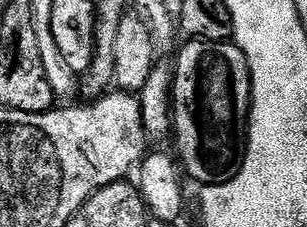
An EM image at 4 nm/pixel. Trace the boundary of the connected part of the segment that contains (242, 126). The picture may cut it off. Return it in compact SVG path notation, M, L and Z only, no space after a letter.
M187 38L172 66L172 139L178 142L180 167L198 182L223 183L240 169L246 156L246 125L250 114L250 70L244 53L232 41L204 43Z

